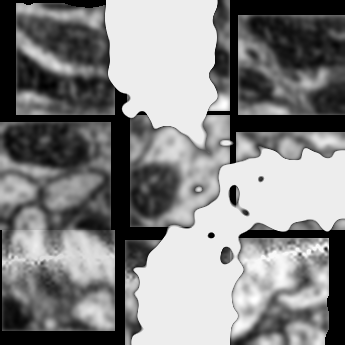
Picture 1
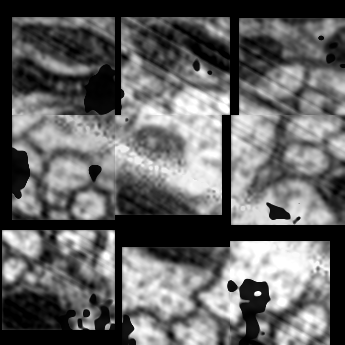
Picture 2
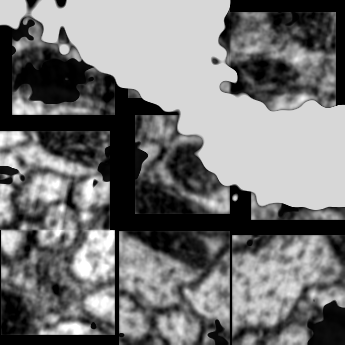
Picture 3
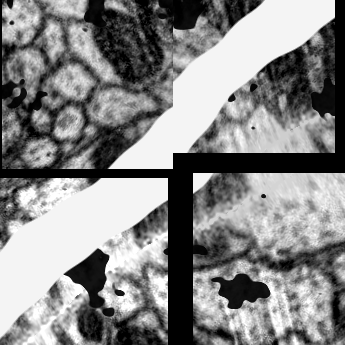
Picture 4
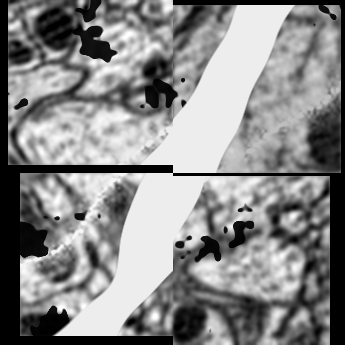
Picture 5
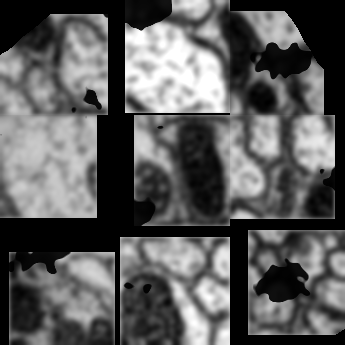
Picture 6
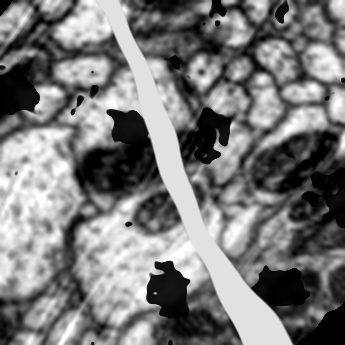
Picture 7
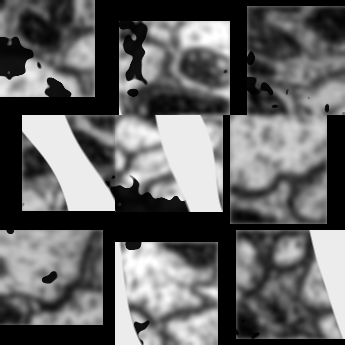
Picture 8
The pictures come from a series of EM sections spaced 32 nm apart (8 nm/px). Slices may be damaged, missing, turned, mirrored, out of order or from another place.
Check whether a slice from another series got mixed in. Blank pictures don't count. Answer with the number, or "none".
5

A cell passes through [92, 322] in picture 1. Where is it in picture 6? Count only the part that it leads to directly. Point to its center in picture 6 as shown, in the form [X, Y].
[264, 126]

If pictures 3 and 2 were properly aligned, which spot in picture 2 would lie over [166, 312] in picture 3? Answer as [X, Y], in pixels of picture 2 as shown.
[186, 322]

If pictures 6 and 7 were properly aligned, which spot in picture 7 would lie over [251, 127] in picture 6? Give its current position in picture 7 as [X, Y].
[83, 83]

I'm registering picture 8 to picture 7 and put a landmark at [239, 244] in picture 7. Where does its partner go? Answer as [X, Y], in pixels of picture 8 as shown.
[330, 87]

